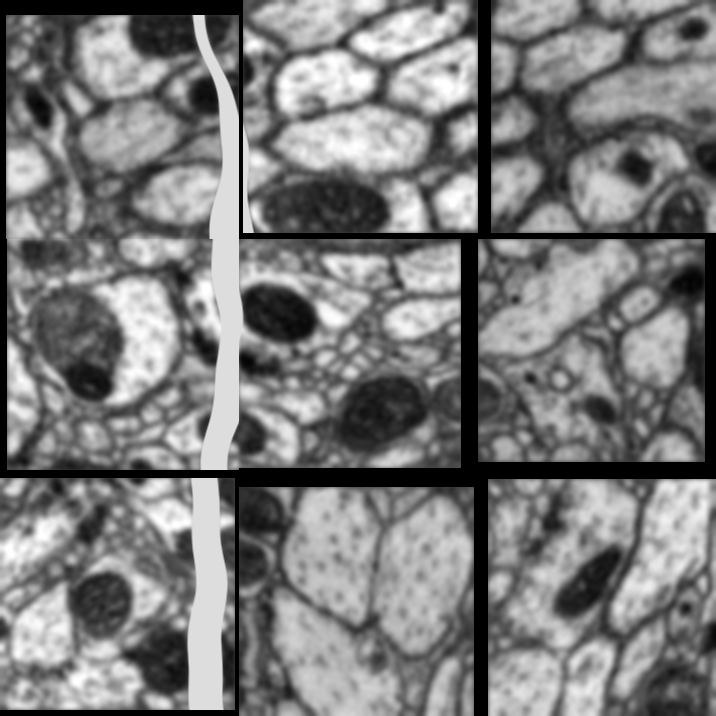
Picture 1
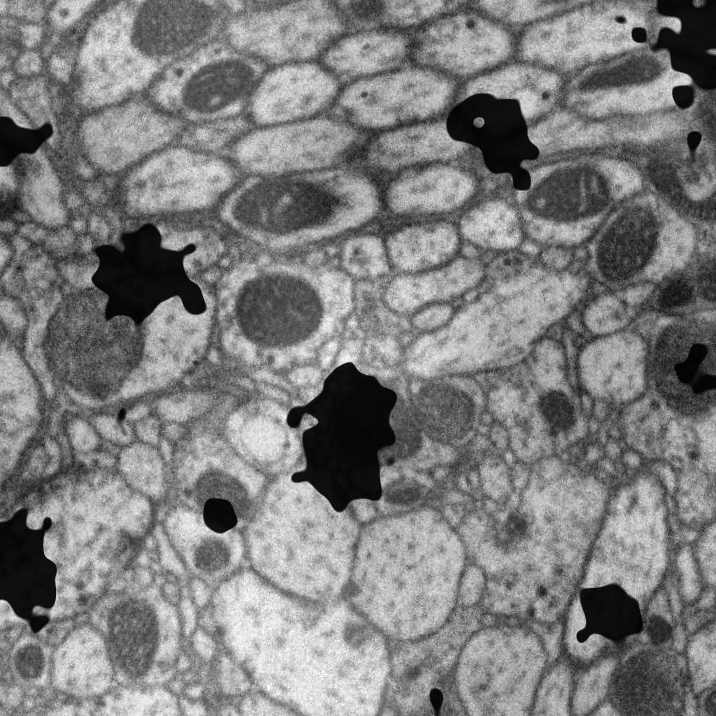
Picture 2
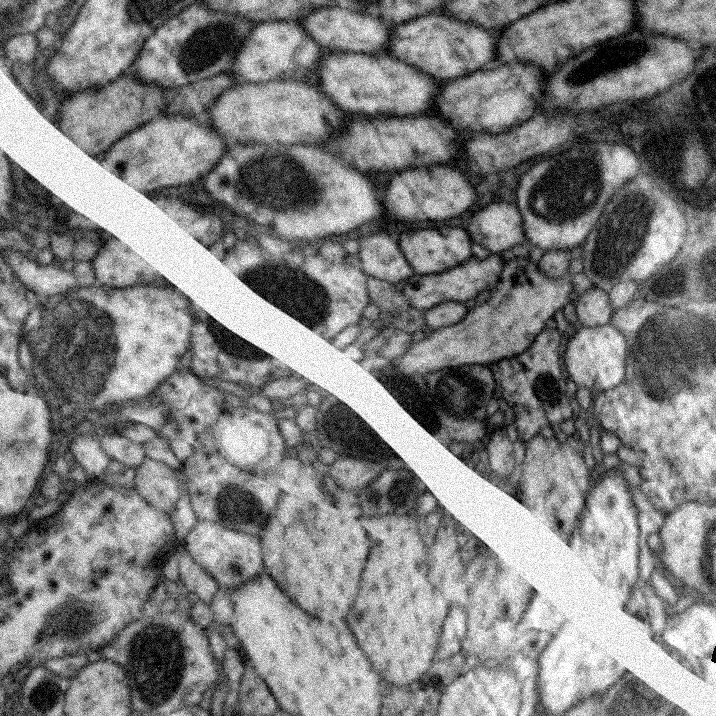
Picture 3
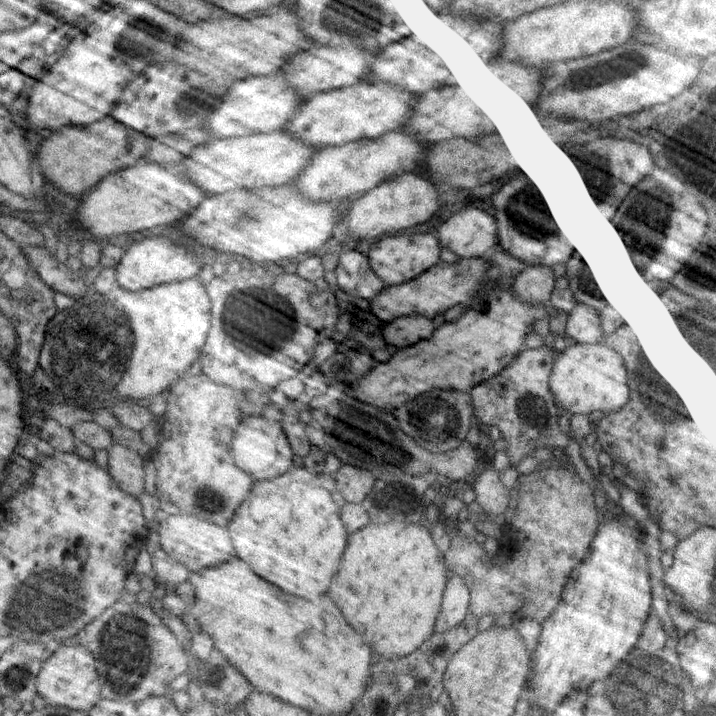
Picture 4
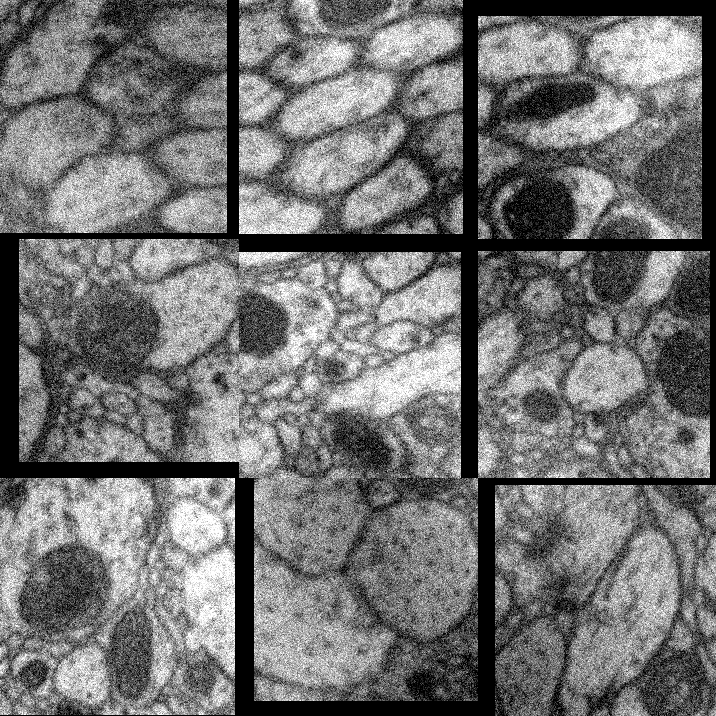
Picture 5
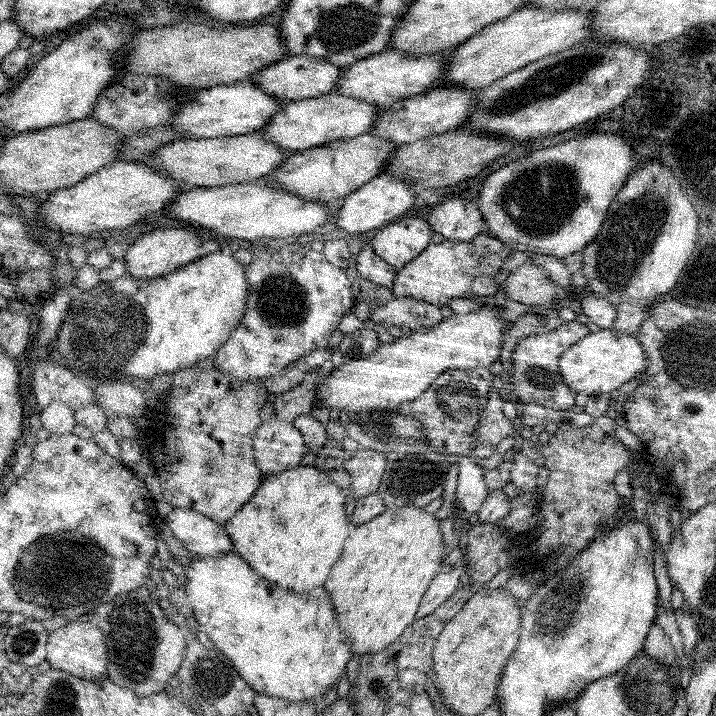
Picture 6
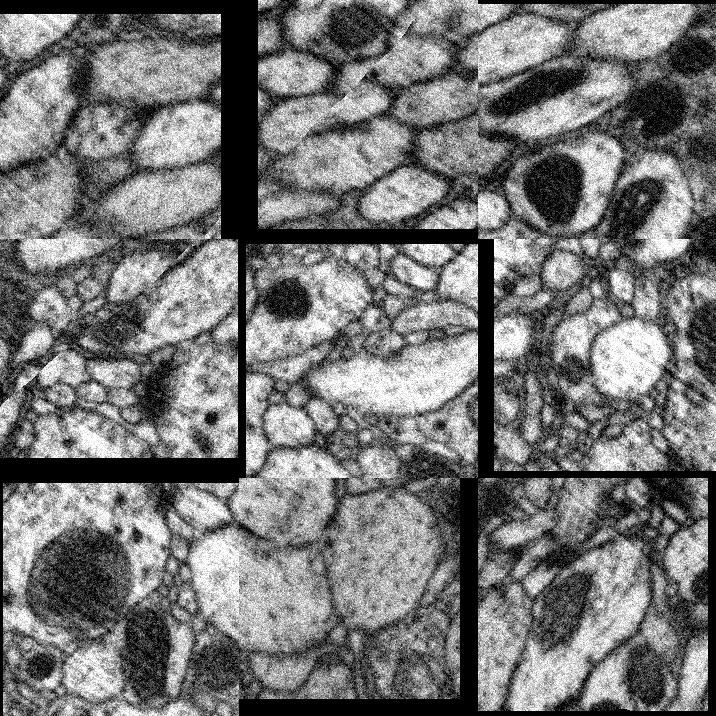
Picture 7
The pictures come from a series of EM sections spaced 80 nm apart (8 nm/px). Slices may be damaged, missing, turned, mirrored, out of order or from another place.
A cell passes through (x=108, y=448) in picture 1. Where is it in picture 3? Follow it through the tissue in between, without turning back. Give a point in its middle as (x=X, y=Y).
(x=90, y=454)

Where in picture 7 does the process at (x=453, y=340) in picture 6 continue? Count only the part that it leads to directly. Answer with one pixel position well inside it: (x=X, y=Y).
(x=417, y=382)

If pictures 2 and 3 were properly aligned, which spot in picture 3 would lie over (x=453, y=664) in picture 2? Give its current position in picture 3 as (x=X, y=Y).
(x=434, y=708)

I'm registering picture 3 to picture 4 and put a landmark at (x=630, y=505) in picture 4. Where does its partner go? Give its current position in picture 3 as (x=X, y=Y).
(x=617, y=476)

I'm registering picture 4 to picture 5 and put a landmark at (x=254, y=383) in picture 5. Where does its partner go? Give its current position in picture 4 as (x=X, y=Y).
(x=259, y=383)

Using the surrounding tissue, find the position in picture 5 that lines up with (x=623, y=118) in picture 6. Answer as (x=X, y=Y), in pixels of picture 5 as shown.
(x=598, y=155)

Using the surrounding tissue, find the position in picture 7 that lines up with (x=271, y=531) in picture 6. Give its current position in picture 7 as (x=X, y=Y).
(x=255, y=483)

